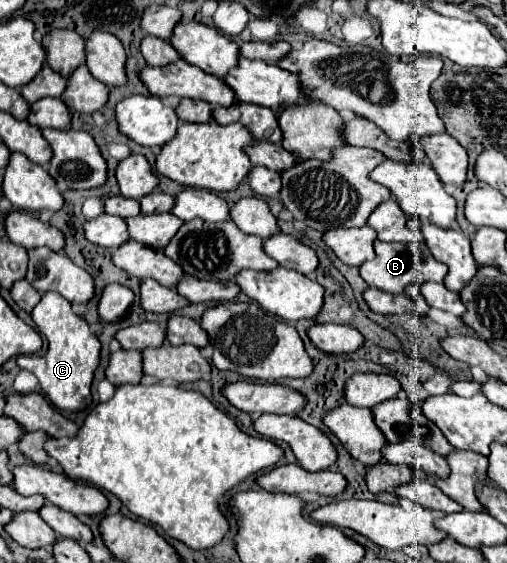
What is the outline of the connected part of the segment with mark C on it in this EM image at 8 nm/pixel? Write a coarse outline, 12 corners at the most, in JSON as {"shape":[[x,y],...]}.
{"shape":[[55,291],[31,311],[43,355],[19,355],[61,411],[91,403],[101,343]]}

